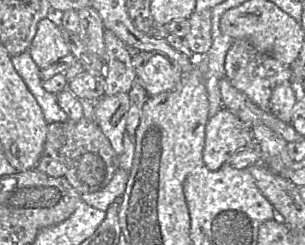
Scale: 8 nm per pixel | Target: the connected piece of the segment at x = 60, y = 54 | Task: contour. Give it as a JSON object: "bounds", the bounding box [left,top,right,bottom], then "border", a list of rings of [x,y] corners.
{"bounds":[27,17,71,69],"border":[[[48,17],[39,21],[27,52],[40,69],[52,65],[71,53],[63,32],[60,26]]]}

